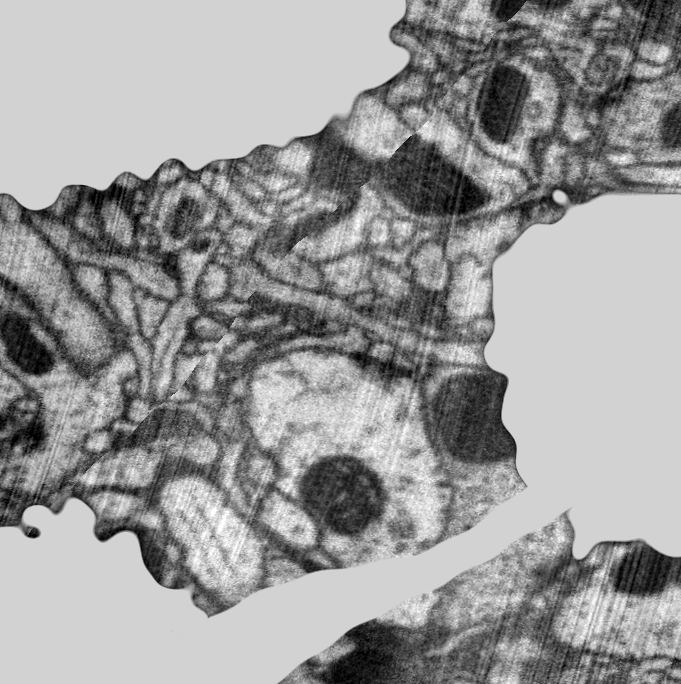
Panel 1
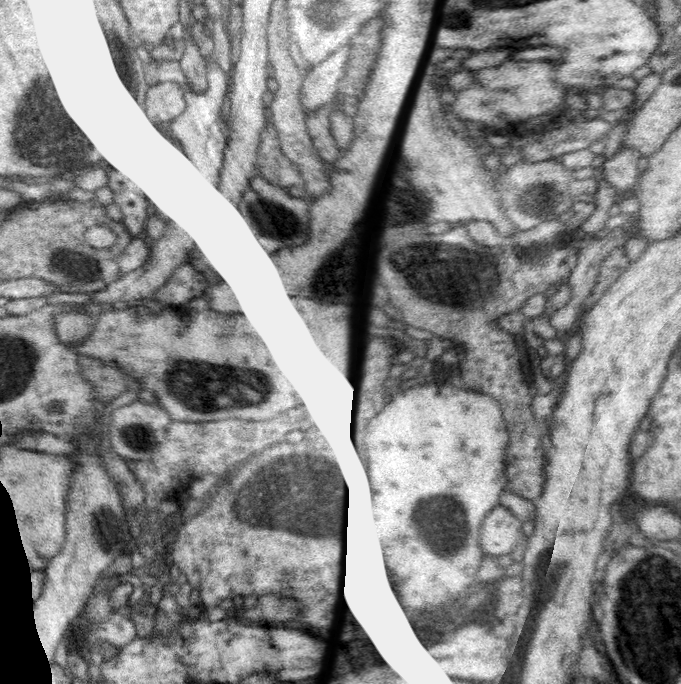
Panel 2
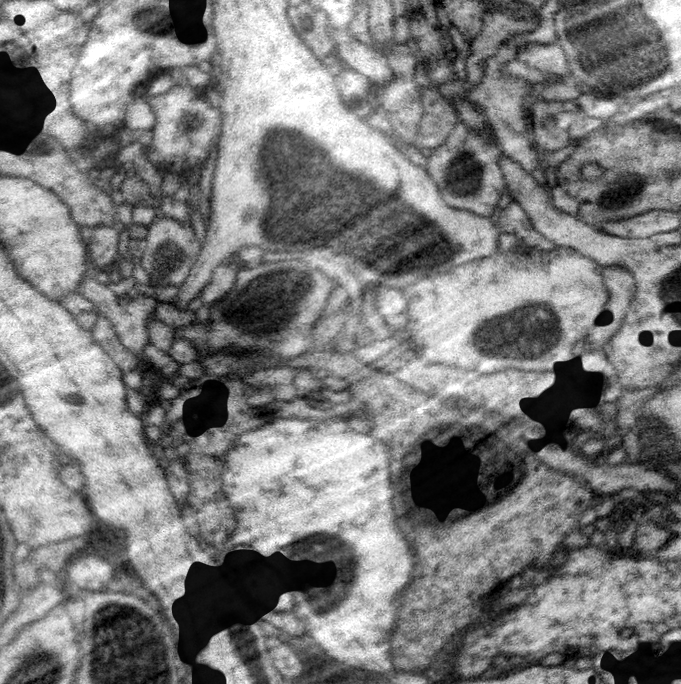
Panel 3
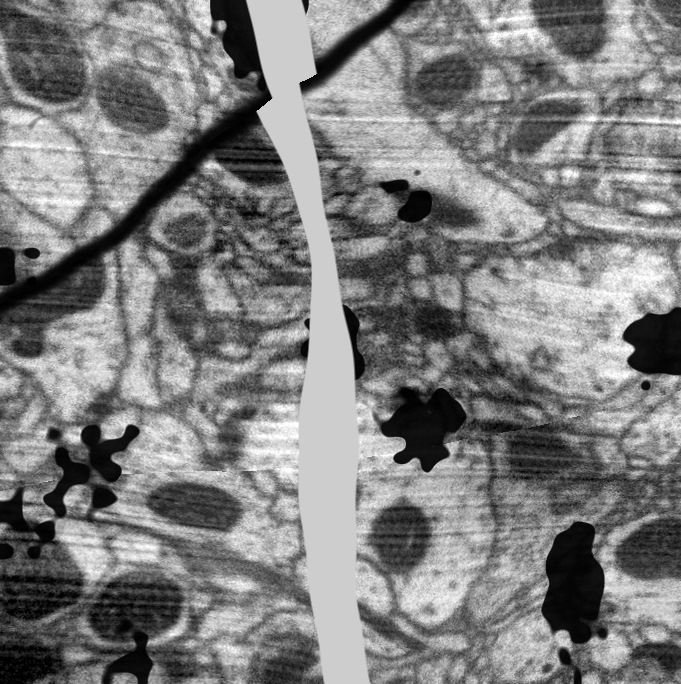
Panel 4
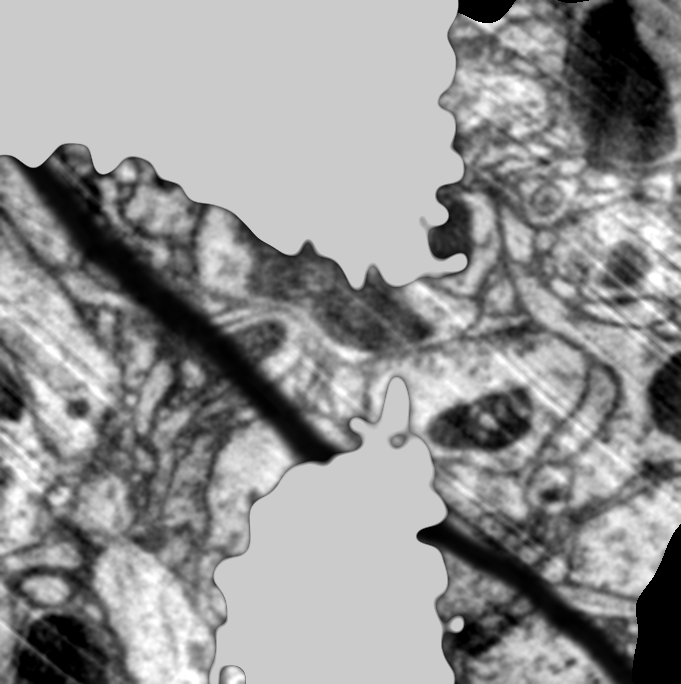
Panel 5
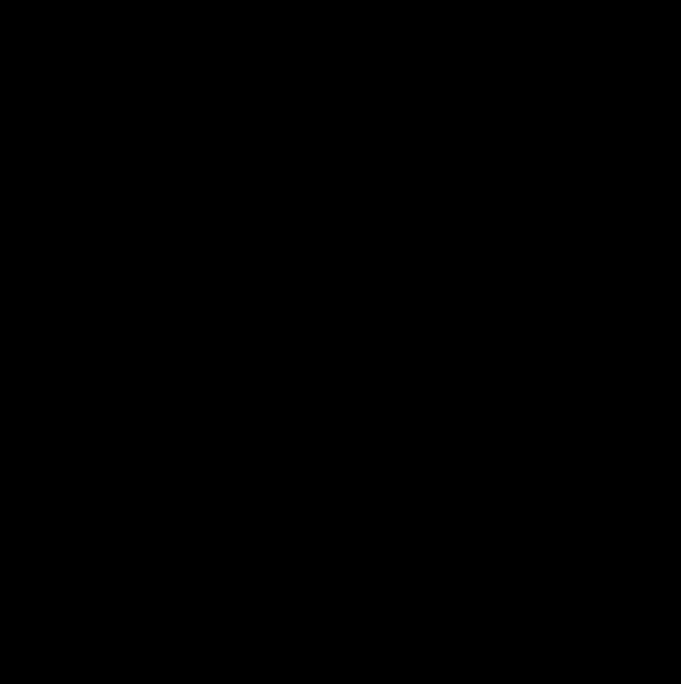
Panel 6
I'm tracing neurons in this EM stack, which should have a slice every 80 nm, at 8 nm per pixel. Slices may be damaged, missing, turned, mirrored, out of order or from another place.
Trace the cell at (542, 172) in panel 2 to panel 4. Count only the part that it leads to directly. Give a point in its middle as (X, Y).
(185, 224)

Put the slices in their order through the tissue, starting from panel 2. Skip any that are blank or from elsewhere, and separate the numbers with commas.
2, 3, 5, 1, 4

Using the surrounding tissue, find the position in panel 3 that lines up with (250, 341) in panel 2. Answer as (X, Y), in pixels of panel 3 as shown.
(480, 288)

